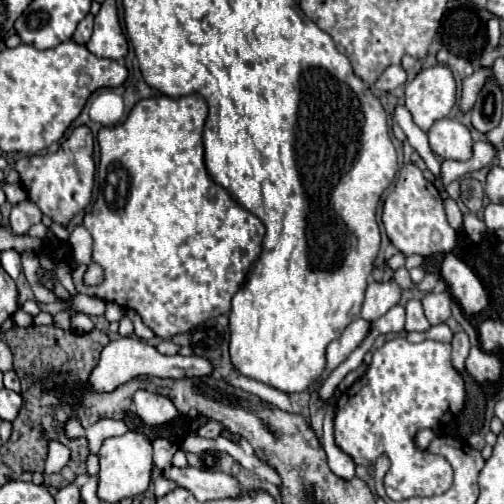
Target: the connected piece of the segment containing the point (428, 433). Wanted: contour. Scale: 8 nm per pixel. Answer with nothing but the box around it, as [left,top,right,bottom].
[414,430,434,450]

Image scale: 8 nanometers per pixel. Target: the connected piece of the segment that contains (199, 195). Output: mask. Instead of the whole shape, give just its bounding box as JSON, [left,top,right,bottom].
[72,94,266,340]

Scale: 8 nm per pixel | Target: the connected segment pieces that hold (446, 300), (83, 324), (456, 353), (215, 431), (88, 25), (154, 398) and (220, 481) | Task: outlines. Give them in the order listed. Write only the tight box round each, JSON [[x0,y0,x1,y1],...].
[[422,292,452,326],[72,314,94,334],[452,332,470,372],[198,420,224,438],[74,14,92,44],[134,390,178,426],[164,466,242,502]]

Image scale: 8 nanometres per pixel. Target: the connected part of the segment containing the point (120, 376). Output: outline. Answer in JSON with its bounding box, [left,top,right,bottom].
[88,336,214,392]

